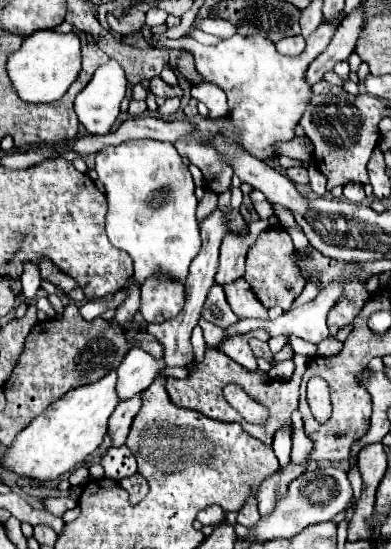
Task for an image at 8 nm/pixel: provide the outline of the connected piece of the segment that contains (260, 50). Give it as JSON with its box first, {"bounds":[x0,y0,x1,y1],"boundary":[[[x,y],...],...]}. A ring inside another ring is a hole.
{"bounds":[152,20,338,160],"boundary":[[[338,20],[330,24],[320,24],[312,36],[306,38],[306,48],[300,56],[282,56],[275,45],[262,34],[254,36],[232,36],[218,46],[202,46],[193,38],[169,39],[160,37],[152,46],[168,49],[188,48],[194,54],[196,72],[204,82],[220,86],[228,96],[228,126],[226,136],[238,134],[238,142],[246,152],[260,160],[276,158],[276,144],[294,138],[294,128],[298,126],[310,98],[312,86],[306,82],[306,70],[310,62],[324,52]]]}

